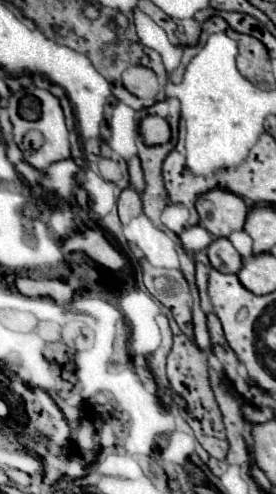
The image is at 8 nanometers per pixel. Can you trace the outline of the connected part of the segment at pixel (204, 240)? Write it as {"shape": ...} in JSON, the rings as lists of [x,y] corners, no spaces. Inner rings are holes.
{"shape":[[[194,225],[194,227],[184,227],[182,233],[178,233],[178,239],[188,253],[198,253],[210,245],[212,235],[208,235],[208,231],[204,231],[204,227]]]}

